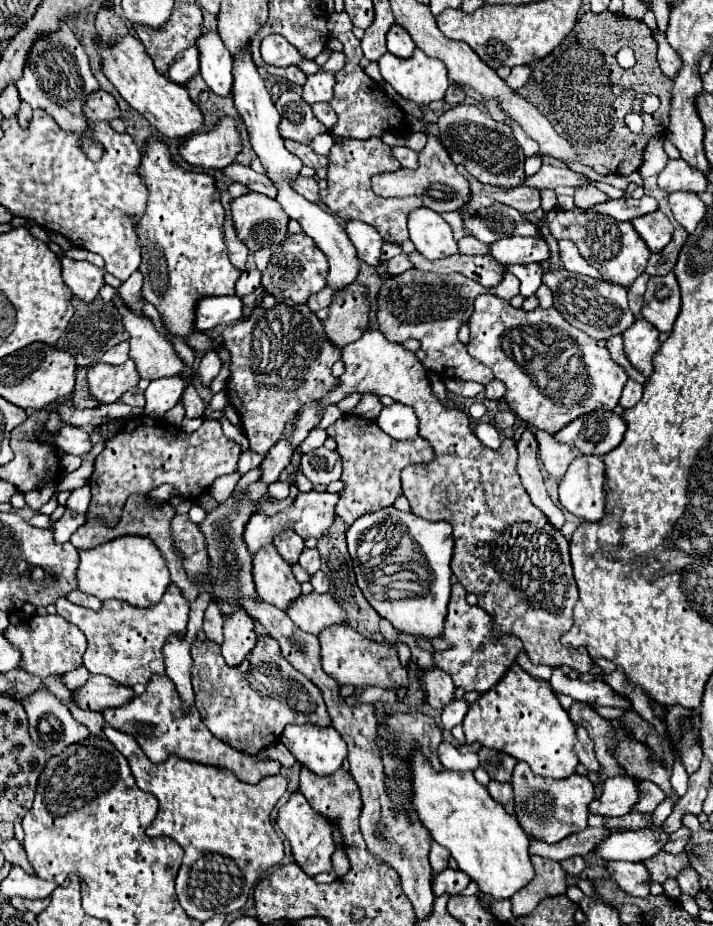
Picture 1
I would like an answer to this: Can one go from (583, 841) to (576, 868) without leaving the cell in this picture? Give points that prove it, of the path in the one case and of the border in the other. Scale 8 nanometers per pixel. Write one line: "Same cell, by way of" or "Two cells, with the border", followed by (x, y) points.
Two cells, with the border (560, 863), (562, 862), (562, 860), (572, 858), (572, 856), (581, 856), (583, 858), (586, 858)

